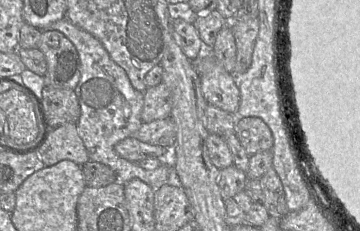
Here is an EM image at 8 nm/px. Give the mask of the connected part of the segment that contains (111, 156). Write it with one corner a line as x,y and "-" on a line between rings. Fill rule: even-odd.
67,18
52,23
48,30
63,33
73,43
79,56
80,80
74,90
81,109
77,131
87,149
89,160
111,167
117,174
116,182
126,183
137,178
156,188
168,181
175,181
172,166
162,164
158,169
147,170
136,162
120,157
115,151
118,142
133,136
143,124
141,112
144,93
132,86
126,71
113,61
96,37
75,26

